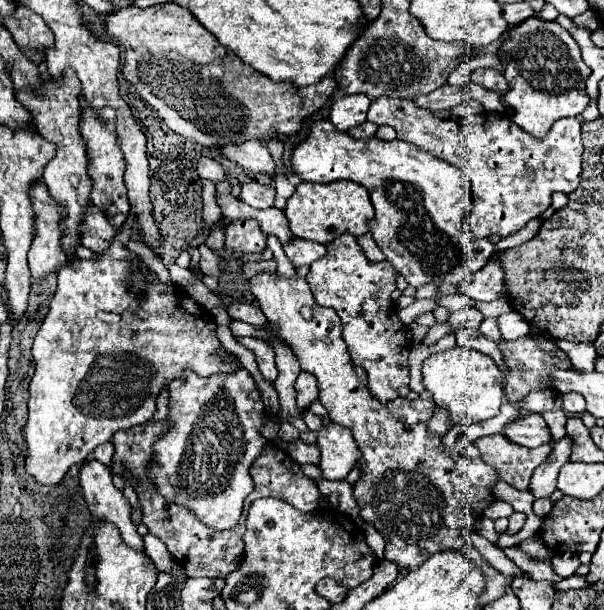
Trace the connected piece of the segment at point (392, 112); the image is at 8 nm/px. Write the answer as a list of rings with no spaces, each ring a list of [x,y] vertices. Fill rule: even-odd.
[[[382,96],[370,104],[368,120],[382,126],[388,124],[396,130],[396,138],[414,144],[420,150],[434,154],[436,158],[460,168],[464,176],[470,180],[472,196],[470,196],[470,230],[476,238],[488,238],[490,234],[508,236],[518,232],[526,222],[538,218],[552,200],[554,192],[570,194],[578,188],[582,180],[582,138],[580,138],[580,120],[578,118],[564,118],[556,120],[544,140],[536,140],[528,136],[522,128],[516,128],[506,116],[502,114],[472,114],[472,118],[458,118],[458,120],[438,120],[432,112],[424,112],[424,108],[416,108],[414,100],[408,98],[390,98]]]

